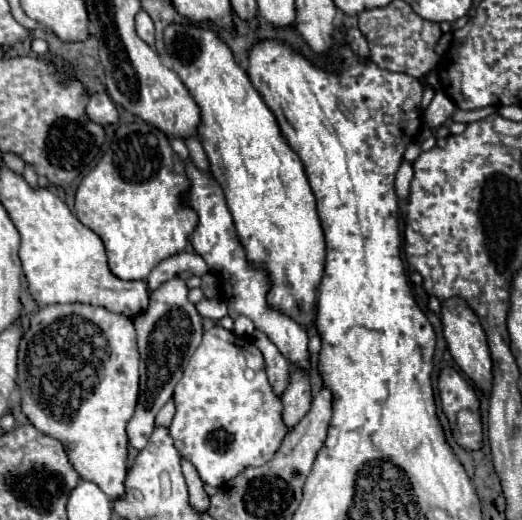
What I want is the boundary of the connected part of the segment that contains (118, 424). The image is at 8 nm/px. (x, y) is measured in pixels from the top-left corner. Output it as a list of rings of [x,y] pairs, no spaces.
[[[52,304],[38,310],[20,342],[22,412],[40,432],[60,440],[80,478],[98,484],[110,500],[120,498],[124,490],[126,424],[140,392],[138,362],[132,320],[86,304]]]

